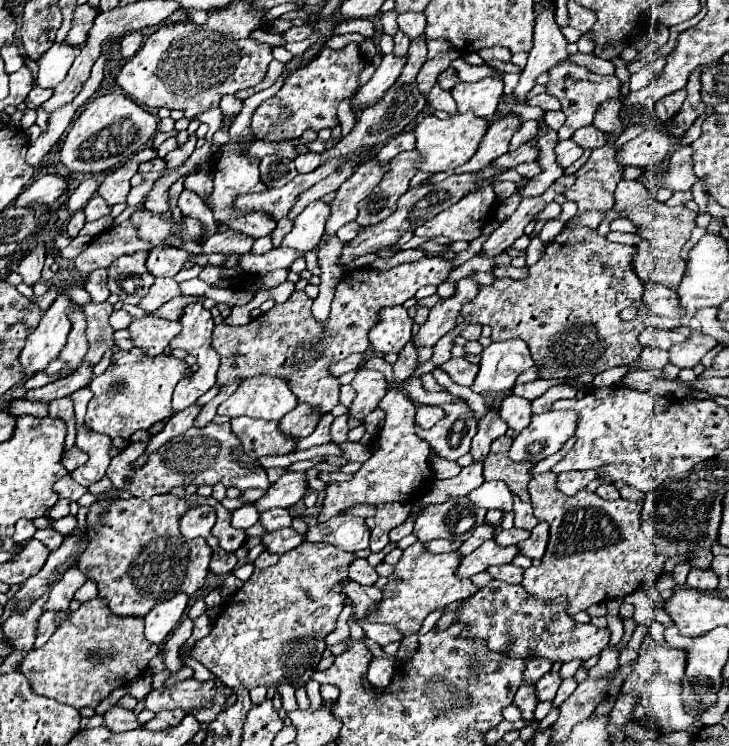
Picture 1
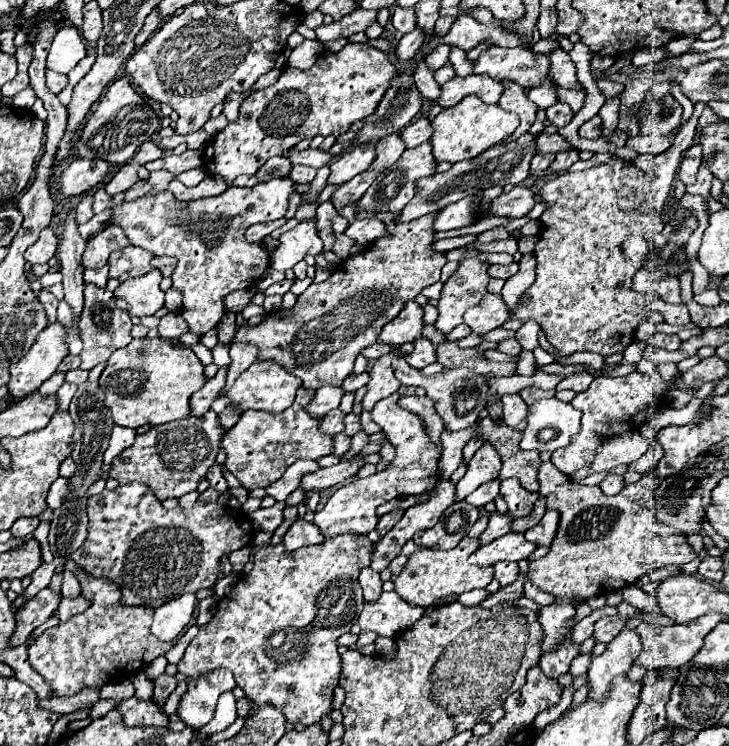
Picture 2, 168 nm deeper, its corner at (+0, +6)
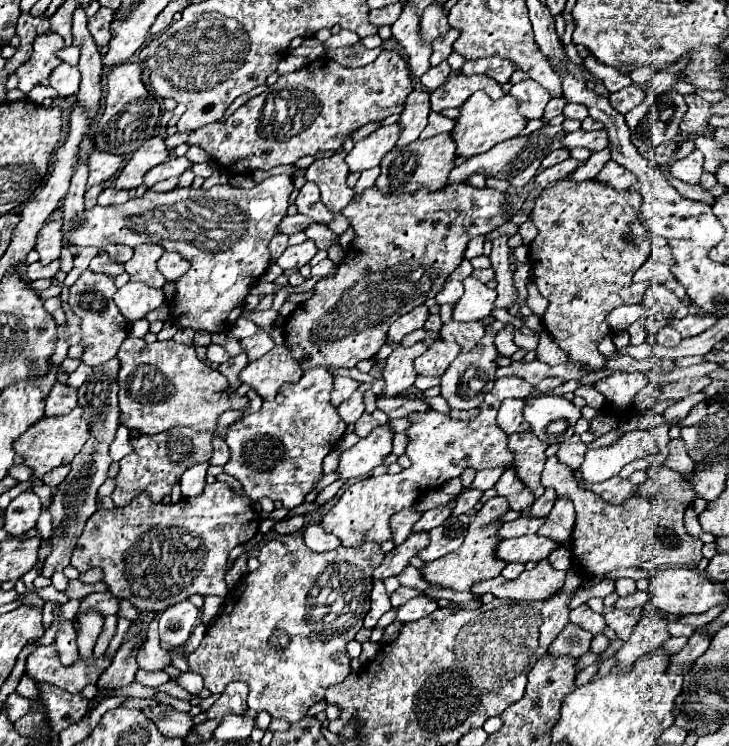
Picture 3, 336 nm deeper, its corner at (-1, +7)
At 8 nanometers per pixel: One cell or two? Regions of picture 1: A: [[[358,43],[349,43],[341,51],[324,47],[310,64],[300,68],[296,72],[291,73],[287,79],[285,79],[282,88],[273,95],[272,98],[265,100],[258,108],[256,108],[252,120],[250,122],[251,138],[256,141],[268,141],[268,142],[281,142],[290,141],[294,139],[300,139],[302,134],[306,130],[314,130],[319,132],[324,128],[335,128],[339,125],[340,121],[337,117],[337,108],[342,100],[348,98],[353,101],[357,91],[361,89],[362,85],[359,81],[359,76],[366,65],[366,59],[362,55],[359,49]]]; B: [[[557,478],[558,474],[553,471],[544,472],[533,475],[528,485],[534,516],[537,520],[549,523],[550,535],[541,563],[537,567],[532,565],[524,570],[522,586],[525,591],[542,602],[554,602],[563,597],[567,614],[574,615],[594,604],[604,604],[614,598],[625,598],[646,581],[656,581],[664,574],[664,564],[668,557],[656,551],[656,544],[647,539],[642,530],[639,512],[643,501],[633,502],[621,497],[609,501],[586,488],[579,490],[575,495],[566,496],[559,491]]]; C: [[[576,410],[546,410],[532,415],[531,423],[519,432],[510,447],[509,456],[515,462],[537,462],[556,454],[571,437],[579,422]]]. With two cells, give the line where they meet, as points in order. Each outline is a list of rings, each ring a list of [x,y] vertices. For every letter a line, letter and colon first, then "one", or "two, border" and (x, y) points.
A: one
B: one
C: one

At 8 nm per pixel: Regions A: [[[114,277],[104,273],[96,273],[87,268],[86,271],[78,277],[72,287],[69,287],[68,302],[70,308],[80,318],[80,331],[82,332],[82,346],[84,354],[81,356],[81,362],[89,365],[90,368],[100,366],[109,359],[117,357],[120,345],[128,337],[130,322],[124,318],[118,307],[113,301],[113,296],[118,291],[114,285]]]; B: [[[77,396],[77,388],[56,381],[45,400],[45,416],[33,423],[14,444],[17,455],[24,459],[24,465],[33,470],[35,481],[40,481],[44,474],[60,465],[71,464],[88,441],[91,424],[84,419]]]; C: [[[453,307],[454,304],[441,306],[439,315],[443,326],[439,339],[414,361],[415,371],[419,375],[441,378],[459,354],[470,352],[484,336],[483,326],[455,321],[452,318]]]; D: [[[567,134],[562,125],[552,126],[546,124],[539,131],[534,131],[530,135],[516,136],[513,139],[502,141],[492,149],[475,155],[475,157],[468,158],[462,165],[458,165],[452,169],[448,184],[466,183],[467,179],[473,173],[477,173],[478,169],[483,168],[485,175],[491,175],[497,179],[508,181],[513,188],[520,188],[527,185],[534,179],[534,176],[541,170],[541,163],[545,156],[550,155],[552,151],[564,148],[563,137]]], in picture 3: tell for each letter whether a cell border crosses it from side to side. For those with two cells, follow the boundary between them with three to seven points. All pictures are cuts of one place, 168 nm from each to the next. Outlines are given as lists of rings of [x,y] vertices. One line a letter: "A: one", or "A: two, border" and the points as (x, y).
A: one
B: two, border (77, 406), (64, 414), (44, 416)
C: two, border (439, 339), (456, 342), (461, 348), (461, 353)
D: one

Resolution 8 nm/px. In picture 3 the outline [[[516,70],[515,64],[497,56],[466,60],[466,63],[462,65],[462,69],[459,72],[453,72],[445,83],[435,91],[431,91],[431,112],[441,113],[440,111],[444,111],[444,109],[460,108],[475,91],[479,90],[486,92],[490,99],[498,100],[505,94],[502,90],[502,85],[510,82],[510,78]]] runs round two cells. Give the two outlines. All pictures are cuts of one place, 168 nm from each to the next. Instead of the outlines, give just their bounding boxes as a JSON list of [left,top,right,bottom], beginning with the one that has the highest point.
[[459,56,516,86],[431,72,504,113]]

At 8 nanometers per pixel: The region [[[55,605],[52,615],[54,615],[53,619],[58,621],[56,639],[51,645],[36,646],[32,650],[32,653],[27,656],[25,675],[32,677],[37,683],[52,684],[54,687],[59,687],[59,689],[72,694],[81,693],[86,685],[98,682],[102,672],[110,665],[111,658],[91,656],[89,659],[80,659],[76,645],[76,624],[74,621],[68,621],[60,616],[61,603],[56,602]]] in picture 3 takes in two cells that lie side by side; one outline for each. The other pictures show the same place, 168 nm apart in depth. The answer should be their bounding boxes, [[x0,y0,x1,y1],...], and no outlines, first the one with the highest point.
[[52,602,79,666],[26,644,111,693]]

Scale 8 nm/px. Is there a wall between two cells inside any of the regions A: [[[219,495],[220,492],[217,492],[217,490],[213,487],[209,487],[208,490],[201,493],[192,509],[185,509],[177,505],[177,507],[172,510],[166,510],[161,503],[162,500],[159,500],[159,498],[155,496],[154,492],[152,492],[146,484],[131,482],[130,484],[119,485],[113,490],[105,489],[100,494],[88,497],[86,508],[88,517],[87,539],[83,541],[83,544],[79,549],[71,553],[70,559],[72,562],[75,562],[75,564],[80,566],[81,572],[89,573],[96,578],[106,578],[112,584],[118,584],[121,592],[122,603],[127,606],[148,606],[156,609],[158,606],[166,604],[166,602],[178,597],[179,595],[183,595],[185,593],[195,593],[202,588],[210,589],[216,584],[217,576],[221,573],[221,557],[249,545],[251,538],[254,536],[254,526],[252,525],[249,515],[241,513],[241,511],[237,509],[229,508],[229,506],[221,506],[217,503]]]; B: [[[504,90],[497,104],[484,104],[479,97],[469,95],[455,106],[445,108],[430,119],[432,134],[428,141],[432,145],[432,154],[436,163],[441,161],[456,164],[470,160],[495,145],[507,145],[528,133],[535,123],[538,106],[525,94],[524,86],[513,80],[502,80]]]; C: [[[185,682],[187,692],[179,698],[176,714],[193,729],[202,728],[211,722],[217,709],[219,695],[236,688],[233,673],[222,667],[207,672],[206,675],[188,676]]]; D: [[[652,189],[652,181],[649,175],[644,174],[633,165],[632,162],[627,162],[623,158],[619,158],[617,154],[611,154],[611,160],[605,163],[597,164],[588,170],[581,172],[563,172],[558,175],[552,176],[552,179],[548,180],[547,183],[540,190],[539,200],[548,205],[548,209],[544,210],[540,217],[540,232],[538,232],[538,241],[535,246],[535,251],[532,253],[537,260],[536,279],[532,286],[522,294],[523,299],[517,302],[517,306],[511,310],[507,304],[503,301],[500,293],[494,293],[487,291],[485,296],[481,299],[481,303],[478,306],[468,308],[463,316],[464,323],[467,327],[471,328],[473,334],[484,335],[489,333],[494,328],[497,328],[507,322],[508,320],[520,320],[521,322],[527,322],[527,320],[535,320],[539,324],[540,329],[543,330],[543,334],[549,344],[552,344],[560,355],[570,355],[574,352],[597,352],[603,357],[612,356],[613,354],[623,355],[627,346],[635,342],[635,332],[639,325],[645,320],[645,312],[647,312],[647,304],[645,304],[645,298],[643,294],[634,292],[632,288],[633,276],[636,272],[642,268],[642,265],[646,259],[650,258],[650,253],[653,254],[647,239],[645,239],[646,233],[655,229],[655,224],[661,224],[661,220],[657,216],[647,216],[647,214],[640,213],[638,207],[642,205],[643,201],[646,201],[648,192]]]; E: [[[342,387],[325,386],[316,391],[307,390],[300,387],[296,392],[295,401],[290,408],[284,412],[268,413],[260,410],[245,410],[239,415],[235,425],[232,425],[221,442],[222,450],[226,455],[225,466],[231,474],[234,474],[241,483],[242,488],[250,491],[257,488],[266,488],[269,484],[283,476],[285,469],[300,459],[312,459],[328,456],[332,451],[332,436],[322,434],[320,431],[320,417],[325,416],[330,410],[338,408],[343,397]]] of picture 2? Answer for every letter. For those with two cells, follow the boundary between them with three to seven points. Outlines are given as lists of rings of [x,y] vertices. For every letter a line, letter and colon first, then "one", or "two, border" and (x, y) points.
A: one
B: two, border (497, 103), (503, 109), (512, 111), (519, 121), (515, 129), (500, 144)
C: one
D: one
E: two, border (316, 391), (304, 408), (309, 414), (319, 419)

